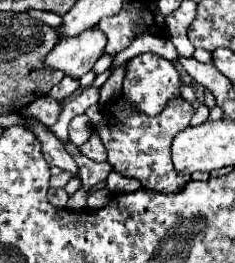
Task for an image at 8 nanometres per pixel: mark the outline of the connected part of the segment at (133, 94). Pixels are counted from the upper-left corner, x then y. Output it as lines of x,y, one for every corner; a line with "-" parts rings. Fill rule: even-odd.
143,53
127,61
125,65
125,79
123,79
123,93
121,93
121,107
129,109
133,113
143,113
149,117
159,115
173,99
181,97
181,87
185,83
181,81
179,71
175,65
163,57
157,57
155,53

